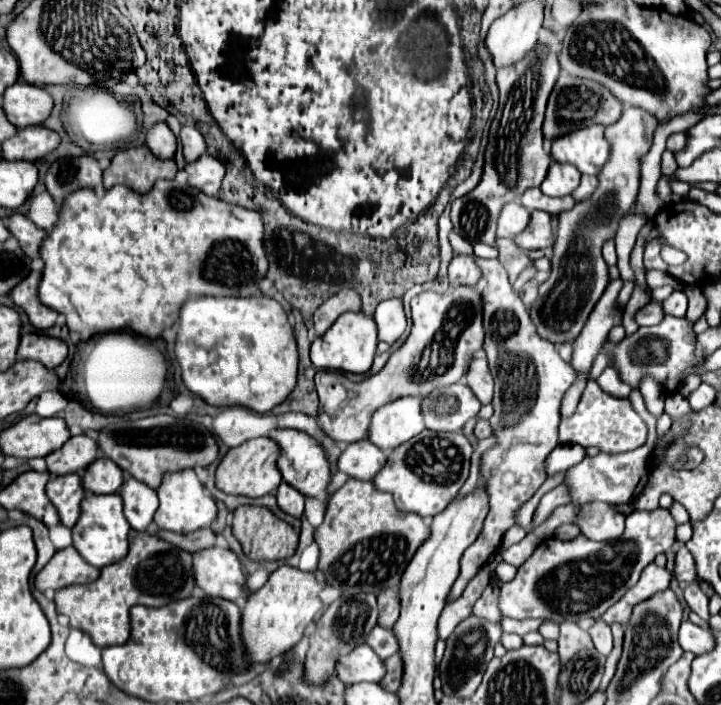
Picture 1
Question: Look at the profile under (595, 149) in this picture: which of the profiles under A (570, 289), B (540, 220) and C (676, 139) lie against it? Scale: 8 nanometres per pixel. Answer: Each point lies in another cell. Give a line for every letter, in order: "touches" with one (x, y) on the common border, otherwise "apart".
A: touches (609, 150)
B: apart
C: apart

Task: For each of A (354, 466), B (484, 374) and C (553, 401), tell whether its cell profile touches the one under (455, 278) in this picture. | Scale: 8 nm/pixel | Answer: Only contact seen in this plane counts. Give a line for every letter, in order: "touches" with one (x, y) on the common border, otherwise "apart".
A: apart
B: apart
C: touches (478, 266)

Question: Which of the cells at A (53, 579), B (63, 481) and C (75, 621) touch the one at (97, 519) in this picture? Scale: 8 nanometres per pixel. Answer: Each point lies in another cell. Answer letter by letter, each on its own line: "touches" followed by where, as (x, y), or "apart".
A: touches (84, 558)
B: touches (80, 510)
C: touches (125, 556)

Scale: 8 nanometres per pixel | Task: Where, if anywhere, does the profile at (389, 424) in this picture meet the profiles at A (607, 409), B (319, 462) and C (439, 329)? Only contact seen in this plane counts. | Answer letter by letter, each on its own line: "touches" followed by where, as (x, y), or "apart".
A: apart
B: apart
C: touches (385, 404)

